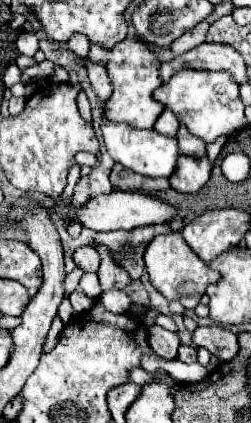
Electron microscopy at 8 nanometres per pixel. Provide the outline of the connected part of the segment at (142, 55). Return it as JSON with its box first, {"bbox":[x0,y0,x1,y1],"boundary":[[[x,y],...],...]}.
{"bbox":[88,38,164,130],"boundary":[[[126,38],[112,50],[100,44],[90,44],[88,58],[104,64],[114,88],[112,96],[106,102],[106,120],[112,124],[130,124],[138,130],[152,130],[164,106],[152,98],[152,92],[162,84],[158,76],[160,60],[146,48],[146,44],[138,38]]]}

